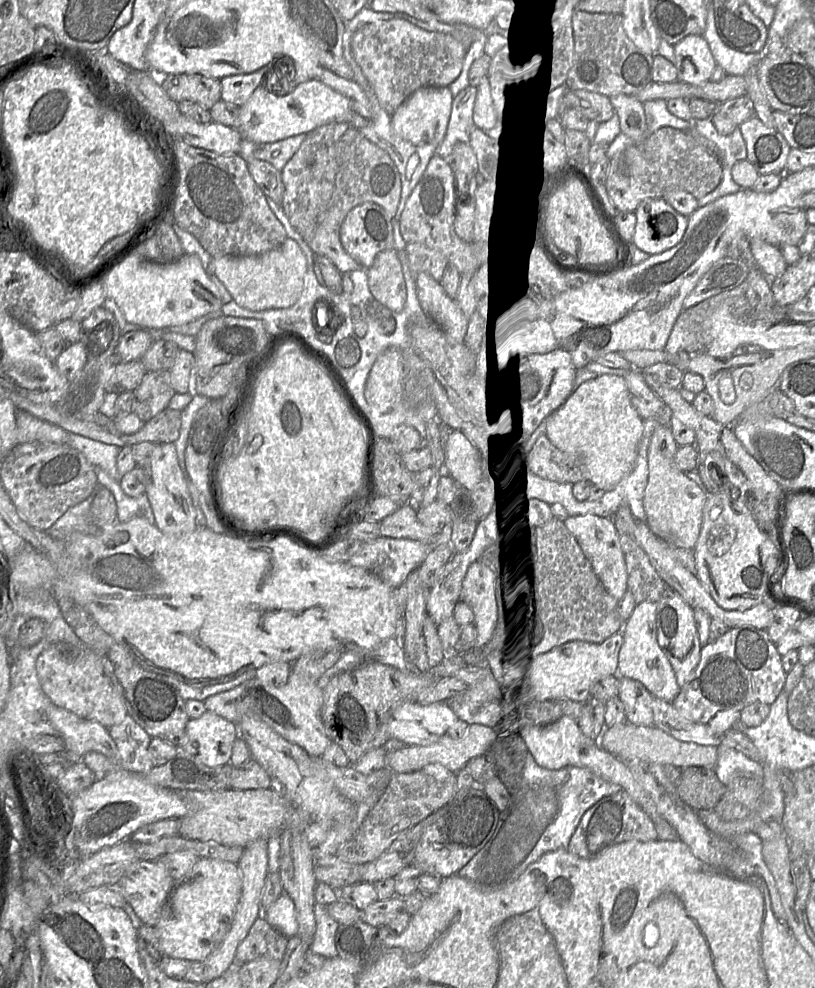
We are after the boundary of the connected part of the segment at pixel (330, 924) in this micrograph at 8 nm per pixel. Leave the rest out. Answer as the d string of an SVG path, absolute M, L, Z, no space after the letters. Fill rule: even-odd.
M315 903L314 917L316 929L310 945L311 951L325 958L336 956L335 937L340 924L329 914L326 904Z

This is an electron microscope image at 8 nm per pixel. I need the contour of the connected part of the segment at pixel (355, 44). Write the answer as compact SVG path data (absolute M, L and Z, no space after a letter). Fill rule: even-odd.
M404 19L364 25L351 40L353 57L382 109L391 117L417 89L448 86L460 75L466 48L451 34L424 30Z

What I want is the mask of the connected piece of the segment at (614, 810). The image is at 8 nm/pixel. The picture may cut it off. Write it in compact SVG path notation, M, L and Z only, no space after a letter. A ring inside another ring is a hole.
M624 790L602 798L585 812L573 833L567 850L581 858L593 858L607 848L626 841L648 842L657 839L652 819Z

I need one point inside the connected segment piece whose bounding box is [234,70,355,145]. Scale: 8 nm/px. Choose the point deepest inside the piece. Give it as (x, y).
(266, 117)

